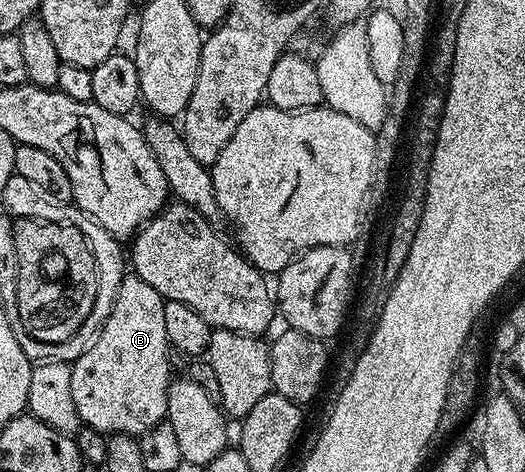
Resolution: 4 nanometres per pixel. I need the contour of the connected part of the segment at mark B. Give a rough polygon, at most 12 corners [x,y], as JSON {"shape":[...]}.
{"shape":[[121,281],[72,362],[86,426],[140,435],[166,420],[165,298]]}

